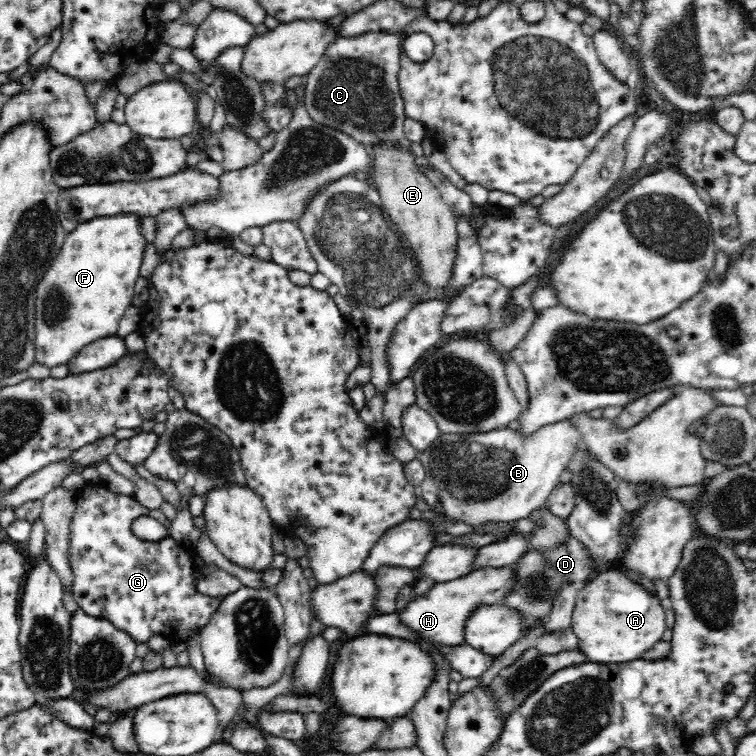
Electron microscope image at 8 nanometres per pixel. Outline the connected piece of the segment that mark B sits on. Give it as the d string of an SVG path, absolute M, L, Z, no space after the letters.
M566 420L542 426L530 434L508 428L469 435L441 433L430 448L417 454L417 459L426 468L418 494L430 506L429 513L440 514L451 522L464 524L471 532L482 534L488 526L530 518L532 513L542 510L552 490L560 484L560 474L566 469L578 442L584 443L584 440L578 429Z

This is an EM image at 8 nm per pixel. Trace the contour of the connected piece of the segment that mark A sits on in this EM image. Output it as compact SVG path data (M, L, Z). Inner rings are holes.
M607 567L580 587L576 594L571 627L577 638L577 648L593 663L623 663L642 659L642 654L646 650L650 650L658 640L662 640L662 634L667 629L665 610L666 604L641 584L628 578L625 573Z

